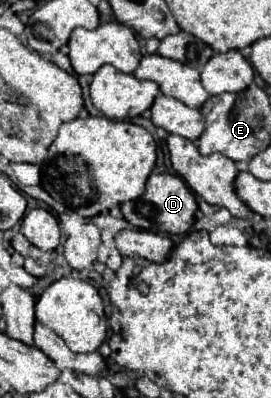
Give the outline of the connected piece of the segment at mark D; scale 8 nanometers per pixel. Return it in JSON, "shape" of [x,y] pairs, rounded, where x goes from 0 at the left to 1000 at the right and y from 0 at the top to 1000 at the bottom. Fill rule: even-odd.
{"shape":[[[561,430],[531,462],[531,487],[517,497],[443,513],[450,548],[472,553],[480,568],[620,590],[683,590],[705,583],[727,528],[731,515],[705,477],[657,442],[620,432]]]}

